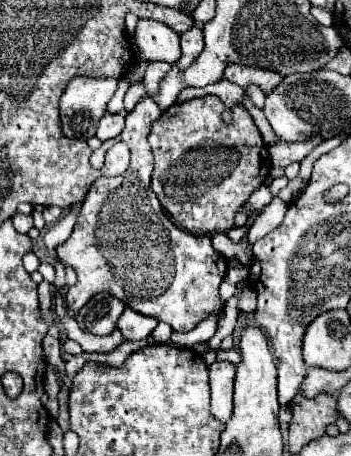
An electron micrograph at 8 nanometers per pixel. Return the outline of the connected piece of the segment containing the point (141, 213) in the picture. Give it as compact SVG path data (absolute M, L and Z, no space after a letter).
M144 100L126 114L124 132L94 150L90 162L98 168L104 164L104 154L110 146L126 142L132 154L130 166L124 174L96 180L90 186L74 232L56 248L56 256L78 274L78 282L66 292L66 306L70 312L78 312L94 294L108 292L120 298L128 308L170 324L176 332L190 332L210 314L214 314L218 322L222 320L224 302L218 288L228 268L226 258L212 248L212 238L180 230L164 214L150 188L154 156L146 138L152 122L160 114L162 110L158 104Z

